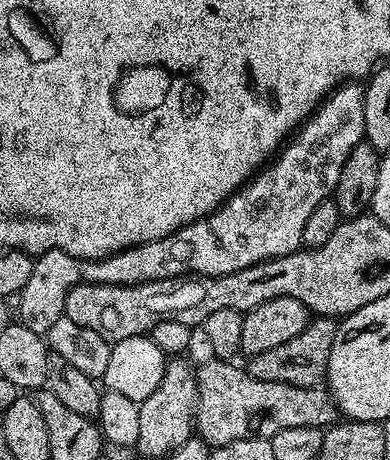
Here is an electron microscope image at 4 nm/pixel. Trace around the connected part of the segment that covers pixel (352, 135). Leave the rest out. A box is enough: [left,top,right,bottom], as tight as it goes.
[18,84,364,335]

